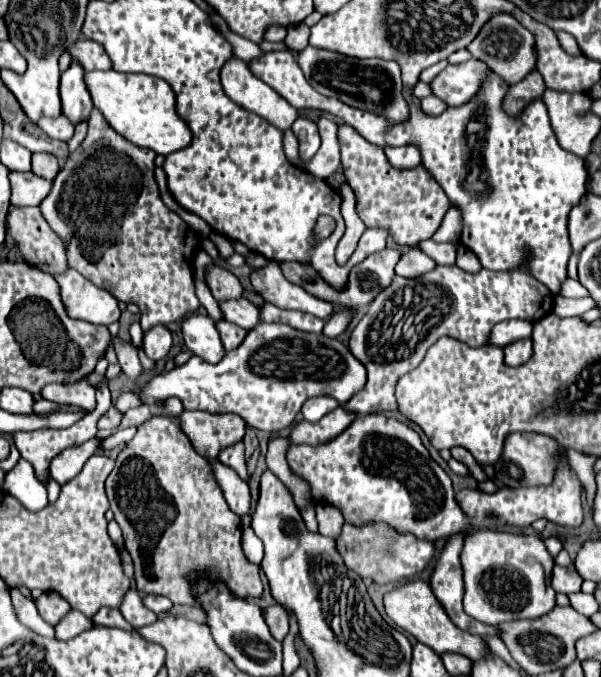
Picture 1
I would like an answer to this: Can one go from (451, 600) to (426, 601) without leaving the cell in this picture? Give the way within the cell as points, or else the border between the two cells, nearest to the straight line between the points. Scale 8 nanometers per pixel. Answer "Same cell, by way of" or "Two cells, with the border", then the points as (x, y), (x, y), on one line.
Two cells, with the border (429, 583), (434, 596), (440, 601), (450, 620), (458, 628), (482, 637)

